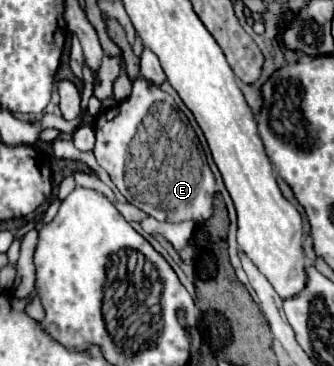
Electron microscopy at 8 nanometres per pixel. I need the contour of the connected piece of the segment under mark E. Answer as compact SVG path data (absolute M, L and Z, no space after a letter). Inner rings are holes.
M134 81L132 93L126 101L102 113L96 121L96 147L94 155L102 169L108 171L112 183L128 199L150 217L158 221L206 221L212 215L212 195L214 195L214 175L206 163L204 151L200 151L198 141L186 133L184 115L180 113L174 99L150 81Z

